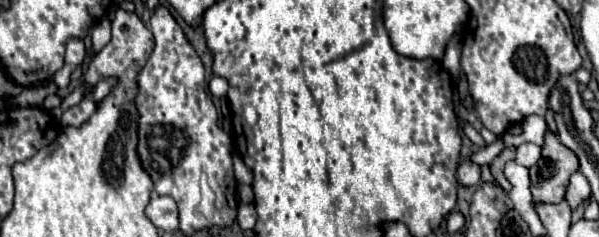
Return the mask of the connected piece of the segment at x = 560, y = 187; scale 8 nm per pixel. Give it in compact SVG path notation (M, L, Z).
M552 132L546 134L542 146L542 158L538 164L530 168L532 176L532 198L534 202L558 204L562 202L570 174L578 172L578 156L566 148Z

